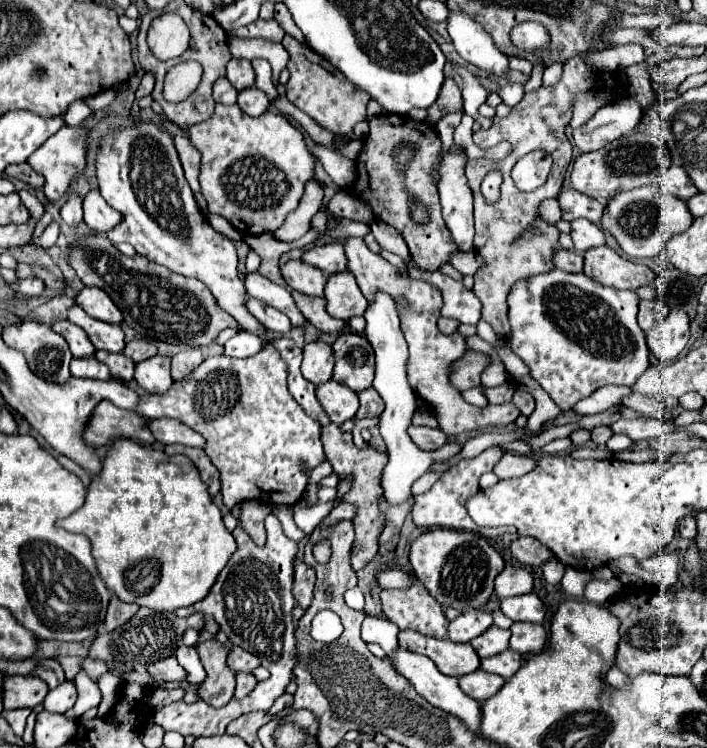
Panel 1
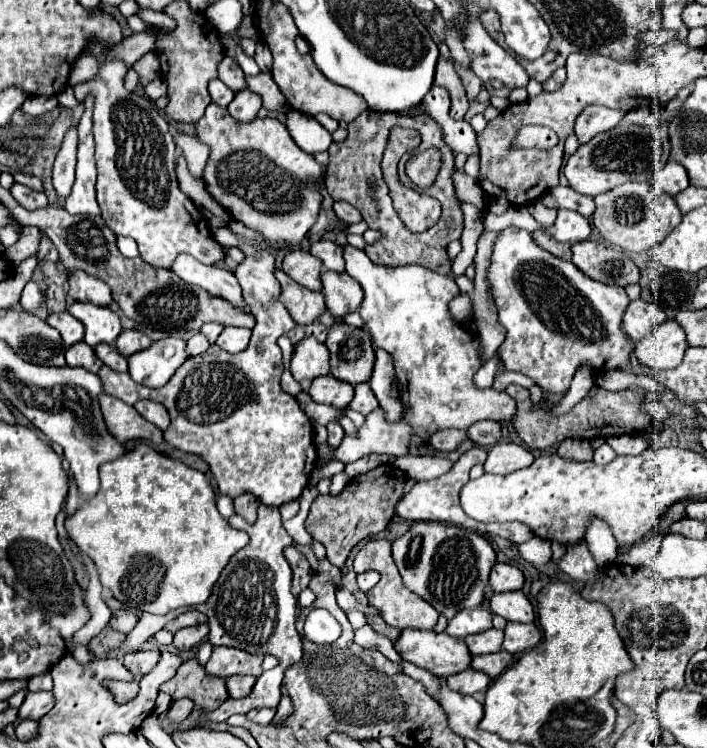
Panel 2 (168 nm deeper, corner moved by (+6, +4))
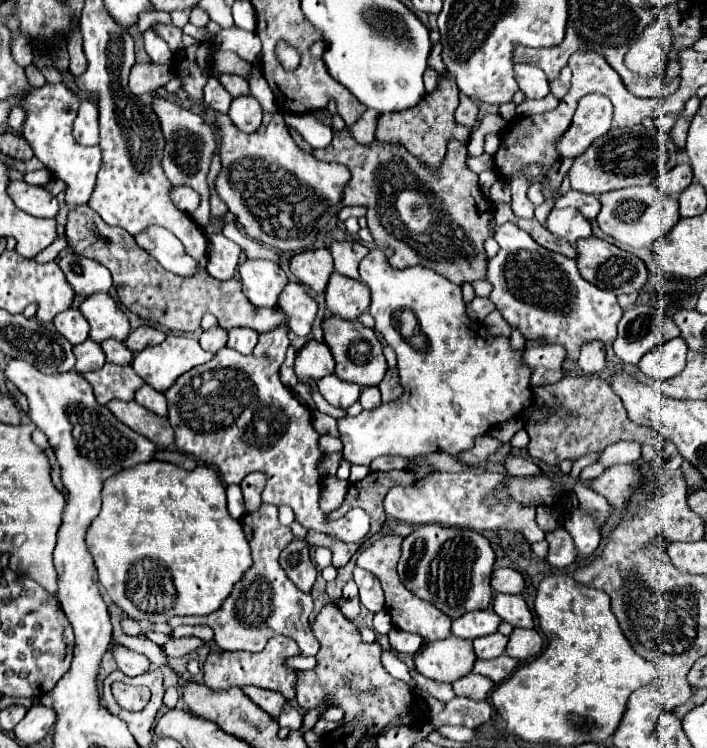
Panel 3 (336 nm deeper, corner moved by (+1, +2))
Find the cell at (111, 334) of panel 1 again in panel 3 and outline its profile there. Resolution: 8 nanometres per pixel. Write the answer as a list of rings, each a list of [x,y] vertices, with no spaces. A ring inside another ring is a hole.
[[[108,293],[90,295],[80,303],[80,313],[90,323],[90,339],[102,343],[104,339],[124,341],[130,333],[130,323],[126,313]]]

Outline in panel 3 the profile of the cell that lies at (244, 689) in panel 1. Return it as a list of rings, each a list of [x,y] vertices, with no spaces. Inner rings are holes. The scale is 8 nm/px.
[[[246,685],[242,687],[242,691],[258,705],[262,707],[268,715],[272,717],[278,717],[282,705],[286,703],[286,699],[282,697],[282,693],[278,691],[270,691],[270,689],[260,689],[260,687],[254,687],[254,685]]]

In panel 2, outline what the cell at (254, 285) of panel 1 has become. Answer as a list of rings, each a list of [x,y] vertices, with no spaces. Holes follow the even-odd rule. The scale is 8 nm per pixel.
[[[219,229],[213,235],[225,245],[239,247],[245,259],[237,265],[235,277],[257,319],[249,347],[237,355],[225,353],[217,345],[209,351],[189,357],[161,389],[151,389],[135,383],[127,373],[117,373],[103,365],[97,377],[103,383],[103,393],[115,395],[127,405],[141,399],[163,403],[169,411],[171,425],[165,431],[165,441],[181,451],[199,455],[211,469],[221,495],[235,499],[249,491],[261,503],[279,507],[287,501],[297,501],[317,461],[313,443],[313,425],[299,409],[293,395],[287,395],[281,385],[283,361],[277,339],[295,327],[287,309],[279,303],[279,281],[275,279],[275,259],[261,245],[237,239],[231,229]]]

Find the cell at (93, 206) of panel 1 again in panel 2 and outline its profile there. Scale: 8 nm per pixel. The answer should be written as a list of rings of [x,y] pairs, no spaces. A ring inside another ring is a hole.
[[[88,95],[84,101],[85,111],[77,126],[79,145],[75,168],[75,183],[71,193],[63,201],[63,209],[71,215],[99,215],[99,205],[95,199],[95,142],[92,133],[94,97]]]

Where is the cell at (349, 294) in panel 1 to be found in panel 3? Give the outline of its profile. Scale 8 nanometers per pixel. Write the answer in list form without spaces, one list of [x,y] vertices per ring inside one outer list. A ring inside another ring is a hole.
[[[332,273],[326,287],[326,303],[332,315],[342,319],[358,319],[370,305],[370,289],[362,281]]]

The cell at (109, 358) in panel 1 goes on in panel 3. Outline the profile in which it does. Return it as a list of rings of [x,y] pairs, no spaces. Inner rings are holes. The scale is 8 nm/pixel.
[[[108,339],[108,353],[106,353],[106,361],[114,363],[114,365],[130,365],[132,363],[132,353],[126,349],[124,343]]]

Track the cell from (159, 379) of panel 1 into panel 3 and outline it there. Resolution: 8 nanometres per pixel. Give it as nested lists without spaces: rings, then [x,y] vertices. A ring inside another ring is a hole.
[[[168,335],[160,345],[152,345],[152,347],[146,347],[144,351],[136,353],[134,361],[132,361],[132,369],[136,371],[138,377],[142,377],[156,391],[166,391],[168,387],[172,387],[172,383],[182,373],[186,373],[192,367],[202,365],[210,359],[212,359],[212,353],[206,353],[196,339],[190,339],[190,337],[184,337],[184,335]]]

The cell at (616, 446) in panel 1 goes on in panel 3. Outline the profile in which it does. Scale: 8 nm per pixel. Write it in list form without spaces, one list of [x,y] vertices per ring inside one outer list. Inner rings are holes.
[[[592,463],[592,465],[588,465],[588,467],[584,467],[582,469],[582,473],[580,473],[580,479],[584,479],[584,481],[590,481],[590,479],[594,479],[594,477],[598,477],[600,473],[604,473],[606,471],[606,467],[602,465],[602,463]]]

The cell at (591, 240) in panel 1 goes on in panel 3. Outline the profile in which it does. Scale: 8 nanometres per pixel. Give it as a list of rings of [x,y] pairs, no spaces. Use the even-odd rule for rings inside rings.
[[[574,207],[552,209],[552,213],[548,215],[548,221],[546,221],[546,227],[550,229],[550,233],[554,233],[556,237],[562,237],[566,241],[570,241],[572,245],[578,239],[592,235],[590,221],[586,217],[582,217],[578,213],[578,209],[574,209]]]

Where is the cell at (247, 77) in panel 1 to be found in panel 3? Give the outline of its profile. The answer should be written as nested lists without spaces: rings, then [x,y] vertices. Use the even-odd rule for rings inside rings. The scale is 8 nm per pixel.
[[[222,73],[218,79],[220,79],[220,83],[224,85],[224,89],[226,89],[232,97],[240,97],[240,95],[248,95],[248,93],[250,93],[250,83],[248,83],[244,77]]]

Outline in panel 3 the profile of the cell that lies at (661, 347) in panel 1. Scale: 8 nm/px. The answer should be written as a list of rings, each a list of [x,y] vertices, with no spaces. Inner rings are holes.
[[[676,337],[646,353],[638,367],[646,377],[664,381],[678,375],[686,367],[686,353],[688,353],[686,341],[682,337]]]

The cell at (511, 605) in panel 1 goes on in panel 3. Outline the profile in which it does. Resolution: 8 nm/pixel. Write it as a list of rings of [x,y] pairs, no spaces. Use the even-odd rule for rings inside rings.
[[[496,595],[492,607],[502,621],[513,627],[534,628],[533,615],[522,595]]]

